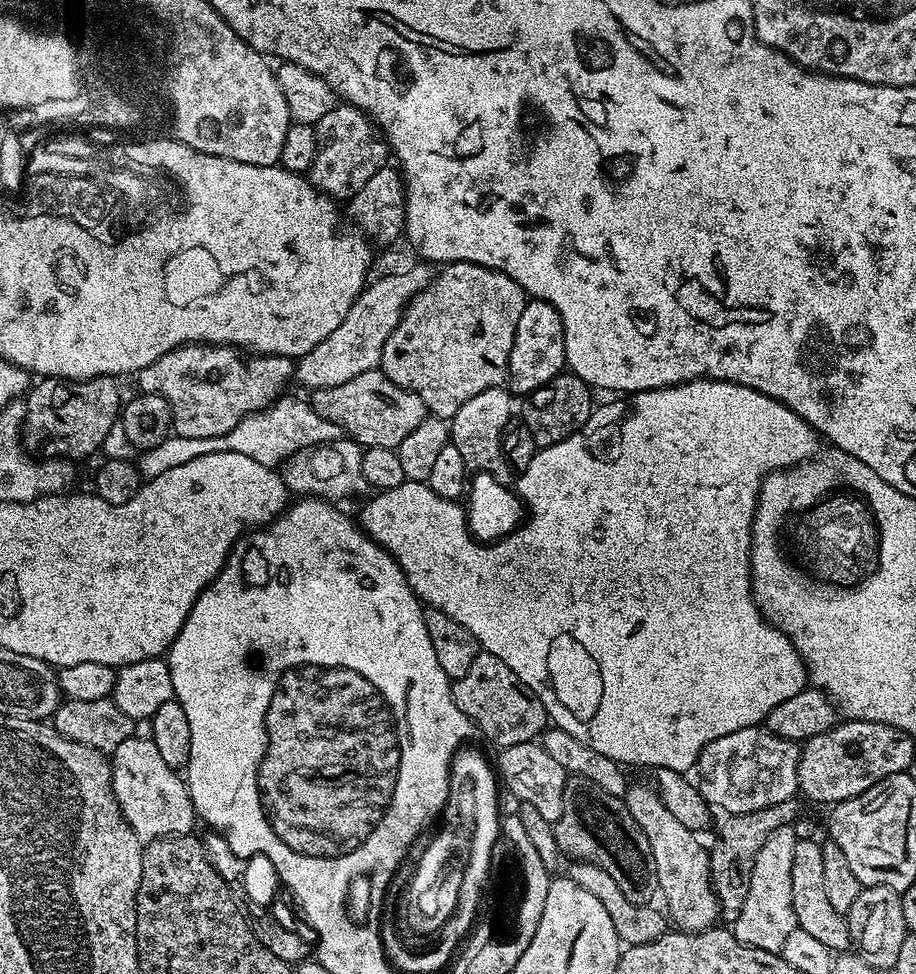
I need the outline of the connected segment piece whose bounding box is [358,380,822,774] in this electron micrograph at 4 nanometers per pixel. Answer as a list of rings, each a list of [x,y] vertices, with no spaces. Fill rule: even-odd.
[[[692,380],[689,384],[655,388],[649,392],[634,392],[623,398],[609,400],[612,401],[602,405],[601,408],[600,405],[593,407],[590,418],[580,427],[579,432],[570,434],[570,438],[566,438],[554,446],[539,449],[534,454],[534,458],[530,458],[530,466],[519,473],[520,481],[518,481],[518,476],[514,484],[515,491],[526,505],[526,523],[518,527],[516,531],[509,533],[504,539],[497,540],[495,543],[481,543],[476,540],[468,531],[465,509],[457,501],[447,500],[434,494],[434,490],[428,483],[418,480],[405,480],[402,486],[394,486],[385,492],[377,491],[373,495],[376,497],[361,510],[360,516],[358,515],[358,523],[374,543],[381,544],[396,559],[398,566],[406,574],[406,582],[410,582],[410,590],[414,590],[418,599],[427,607],[442,610],[442,614],[450,614],[450,618],[454,618],[454,622],[462,622],[462,626],[466,626],[466,630],[470,630],[470,634],[474,634],[474,638],[480,643],[483,651],[494,654],[494,658],[502,658],[502,662],[506,662],[506,666],[510,666],[510,670],[514,670],[514,674],[518,674],[518,678],[522,678],[526,687],[542,702],[542,706],[548,712],[549,721],[555,727],[566,730],[566,734],[574,734],[574,738],[578,738],[578,742],[586,742],[586,746],[598,750],[598,754],[606,754],[606,758],[610,758],[615,764],[621,766],[637,764],[638,767],[649,768],[649,770],[665,768],[688,774],[695,769],[704,747],[710,742],[714,742],[714,738],[722,738],[722,734],[734,734],[734,730],[757,727],[766,720],[774,706],[784,702],[786,698],[798,694],[809,683],[808,669],[805,668],[804,660],[798,654],[798,650],[792,645],[790,638],[782,629],[774,627],[769,620],[765,620],[764,613],[760,611],[752,597],[752,523],[756,513],[756,501],[760,499],[760,484],[764,481],[765,476],[770,472],[795,468],[811,460],[813,456],[817,455],[822,440],[805,420],[798,418],[798,414],[794,414],[794,410],[790,410],[782,402],[778,402],[766,394],[758,394],[758,390],[750,390],[750,386],[738,386],[734,382]]]

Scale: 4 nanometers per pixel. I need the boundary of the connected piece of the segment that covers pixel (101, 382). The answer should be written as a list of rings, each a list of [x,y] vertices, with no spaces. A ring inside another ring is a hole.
[[[111,376],[92,380],[40,378],[26,393],[26,415],[22,443],[40,458],[63,458],[81,462],[92,451],[103,449],[106,434],[118,423],[122,411],[120,388]]]

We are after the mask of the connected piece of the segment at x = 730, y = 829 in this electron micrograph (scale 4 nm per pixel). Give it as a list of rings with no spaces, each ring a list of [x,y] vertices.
[[[793,798],[774,806],[766,806],[762,810],[754,810],[750,814],[723,817],[724,821],[716,832],[716,841],[710,844],[708,853],[712,889],[720,907],[721,921],[734,922],[738,914],[742,914],[742,905],[746,903],[746,894],[750,890],[750,870],[754,870],[754,858],[758,858],[762,842],[766,842],[766,838],[781,823],[782,818],[796,818],[801,815],[799,803],[801,804],[799,799]]]

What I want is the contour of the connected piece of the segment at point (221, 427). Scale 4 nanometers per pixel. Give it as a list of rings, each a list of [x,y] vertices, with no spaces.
[[[183,344],[138,374],[140,392],[156,392],[170,406],[172,430],[182,438],[218,438],[243,419],[270,408],[294,376],[291,356],[249,354],[227,344]]]

